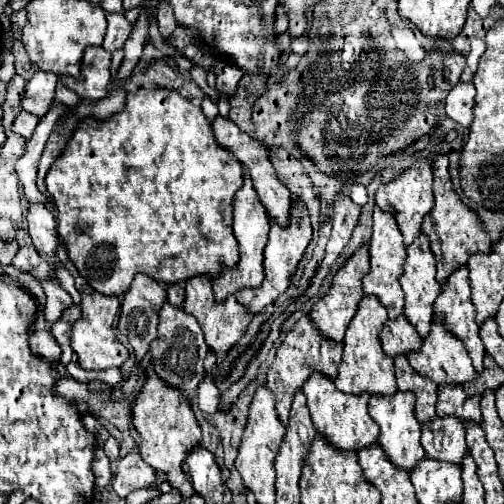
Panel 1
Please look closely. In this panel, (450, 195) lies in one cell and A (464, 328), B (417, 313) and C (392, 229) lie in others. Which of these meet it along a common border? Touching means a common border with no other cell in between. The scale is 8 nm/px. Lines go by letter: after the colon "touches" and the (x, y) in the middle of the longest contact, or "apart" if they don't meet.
A: touches (452, 272)
B: touches (434, 256)
C: apart

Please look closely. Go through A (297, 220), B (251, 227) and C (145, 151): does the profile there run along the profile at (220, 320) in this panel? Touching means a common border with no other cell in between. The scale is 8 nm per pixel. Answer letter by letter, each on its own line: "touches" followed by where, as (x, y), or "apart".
A: touches (243, 304)
B: touches (213, 293)
C: touches (198, 274)

